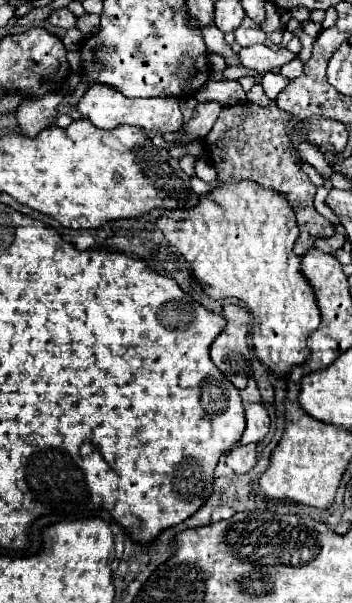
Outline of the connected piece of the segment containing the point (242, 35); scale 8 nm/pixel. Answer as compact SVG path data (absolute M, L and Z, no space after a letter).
M245 17L243 23L241 23L241 27L235 31L235 39L237 39L237 43L239 43L241 47L249 47L249 45L255 44L271 46L272 42L267 42L269 41L268 36L269 34L261 30L260 27L254 27L253 21L251 21L249 17Z

